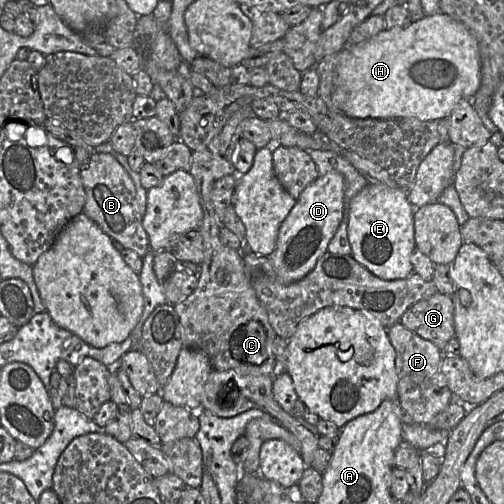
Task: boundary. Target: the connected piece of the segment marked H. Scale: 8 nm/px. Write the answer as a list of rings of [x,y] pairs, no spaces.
[[[439,13],[425,16],[404,28],[384,29],[362,43],[346,45],[338,56],[332,102],[349,118],[439,120],[448,117],[460,101],[471,99],[480,83],[481,60],[476,38],[458,20]]]

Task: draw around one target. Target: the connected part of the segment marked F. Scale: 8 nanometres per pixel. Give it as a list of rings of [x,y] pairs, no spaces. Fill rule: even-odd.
[[[400,322],[387,328],[388,338],[395,349],[398,373],[397,401],[402,409],[402,424],[430,424],[432,419],[452,401],[453,393],[441,372],[443,352],[429,340],[421,338]]]

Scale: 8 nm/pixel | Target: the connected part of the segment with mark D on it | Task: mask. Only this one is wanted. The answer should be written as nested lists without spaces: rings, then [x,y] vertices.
[[[338,172],[318,176],[301,193],[290,213],[282,222],[276,248],[270,257],[277,277],[291,283],[303,279],[310,273],[318,259],[327,252],[327,247],[336,233],[344,210],[346,182]]]

